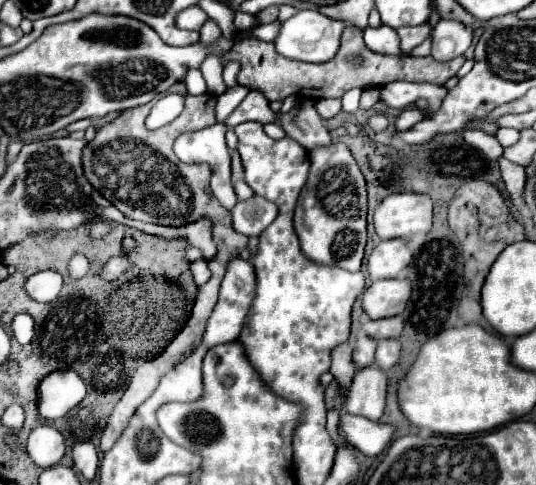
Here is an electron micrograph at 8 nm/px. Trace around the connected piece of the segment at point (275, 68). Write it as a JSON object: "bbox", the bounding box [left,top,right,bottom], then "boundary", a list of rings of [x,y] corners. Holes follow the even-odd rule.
{"bbox":[224,25,466,101],"boundary":[[[346,25],[342,33],[342,43],[334,59],[326,63],[304,63],[304,61],[294,61],[288,57],[282,57],[276,49],[274,43],[260,41],[252,35],[252,29],[240,31],[238,41],[234,41],[234,47],[224,55],[224,59],[236,59],[240,63],[240,73],[237,82],[250,89],[258,89],[264,93],[268,101],[282,101],[288,95],[310,95],[312,99],[322,99],[322,97],[342,97],[346,91],[360,87],[364,89],[366,85],[382,87],[392,81],[428,81],[428,83],[440,83],[444,85],[446,79],[456,75],[456,71],[462,67],[466,61],[464,57],[456,57],[452,61],[434,61],[434,57],[412,57],[412,55],[378,55],[370,53],[362,41],[362,31],[354,25]],[[352,57],[360,57],[362,63],[352,63]]]}

